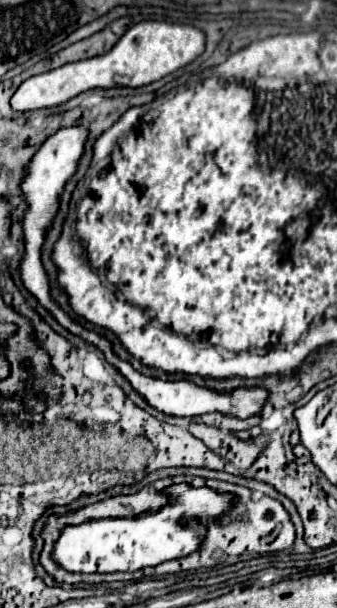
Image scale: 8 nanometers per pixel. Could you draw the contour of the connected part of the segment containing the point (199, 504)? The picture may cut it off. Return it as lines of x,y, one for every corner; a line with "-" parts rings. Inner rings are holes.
187,482
167,486
161,494
165,494
169,502
159,510
147,510
131,518
99,518
65,526
55,540
51,558
67,572
87,574
137,572
145,566
185,558
203,544
207,524
219,524
237,502
237,496
231,492
217,492
207,486
195,488

